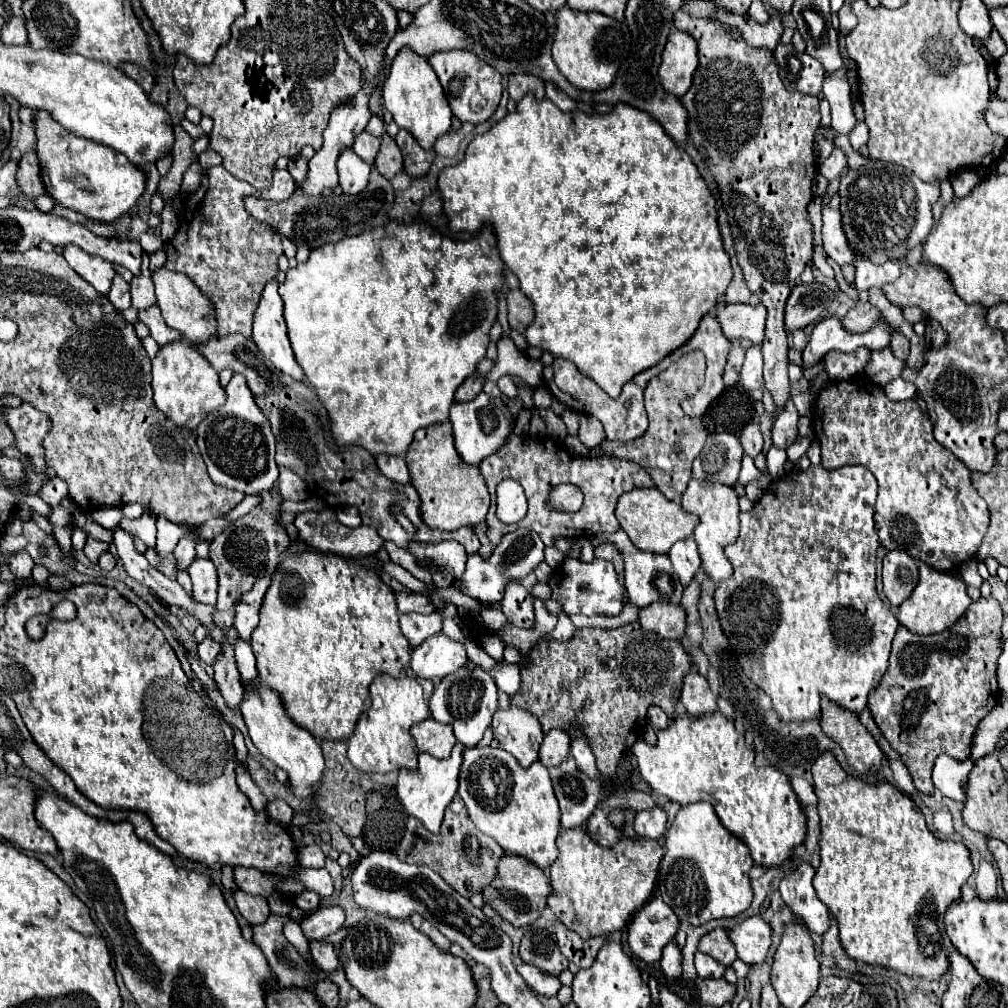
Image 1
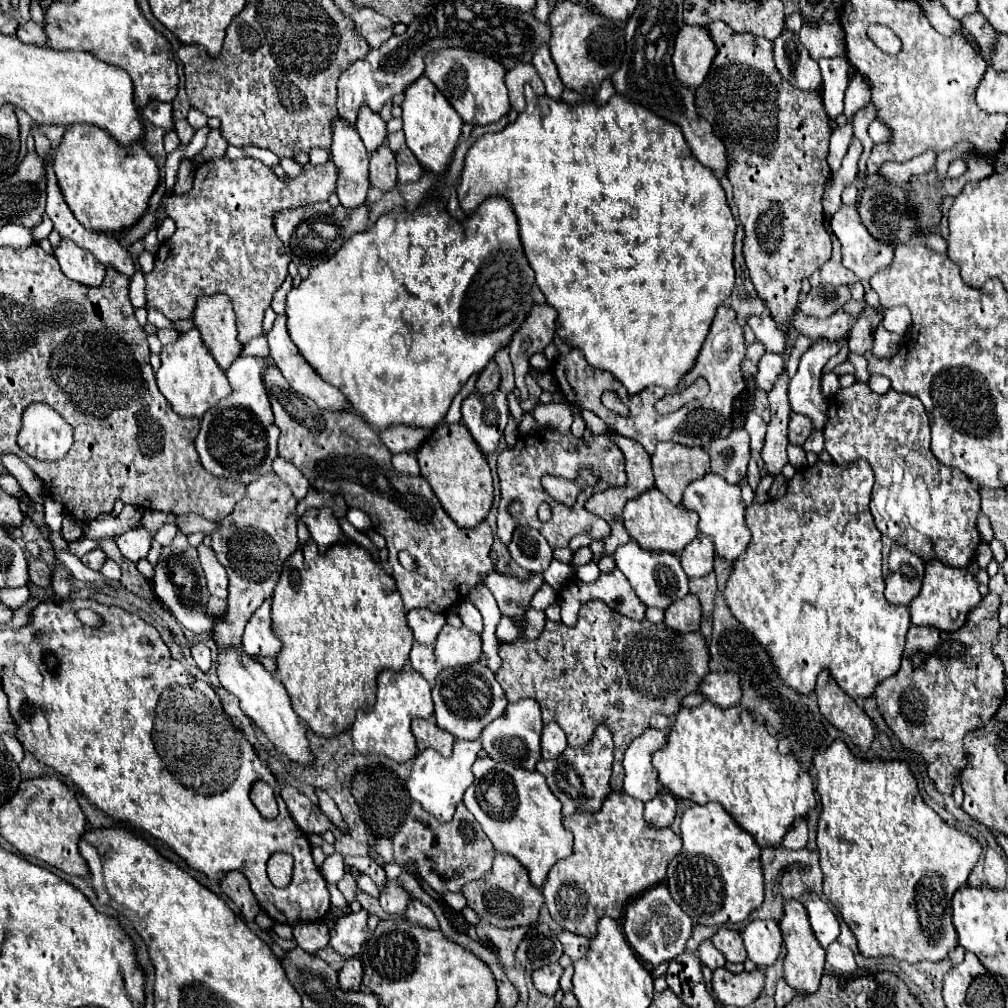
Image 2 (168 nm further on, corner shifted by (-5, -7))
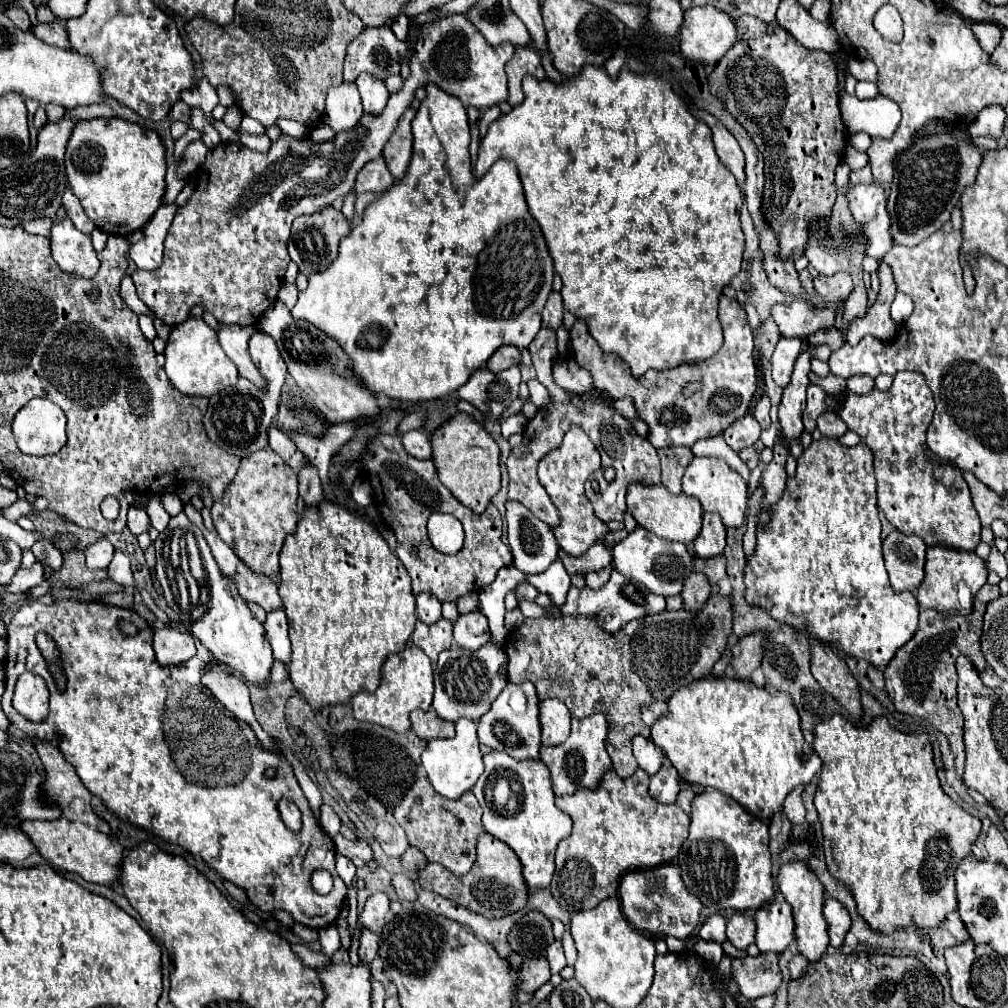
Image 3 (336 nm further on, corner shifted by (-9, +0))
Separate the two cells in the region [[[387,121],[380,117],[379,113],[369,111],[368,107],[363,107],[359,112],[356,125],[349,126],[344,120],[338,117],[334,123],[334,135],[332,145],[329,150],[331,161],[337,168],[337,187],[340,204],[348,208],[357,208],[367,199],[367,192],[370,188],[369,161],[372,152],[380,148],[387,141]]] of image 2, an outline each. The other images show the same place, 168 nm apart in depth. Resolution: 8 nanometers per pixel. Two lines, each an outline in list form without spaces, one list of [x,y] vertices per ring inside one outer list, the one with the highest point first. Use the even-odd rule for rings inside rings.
[[[363,107],[359,112],[358,121],[354,126],[369,153],[375,152],[387,141],[386,123],[379,113],[369,111],[368,107]]]
[[[340,117],[334,123],[334,135],[329,153],[331,154],[330,160],[333,161],[337,168],[337,187],[335,192],[338,195],[340,204],[351,209],[361,206],[367,200],[366,193],[371,186],[369,176],[371,153],[364,147],[364,143],[360,139],[355,126],[349,126]]]

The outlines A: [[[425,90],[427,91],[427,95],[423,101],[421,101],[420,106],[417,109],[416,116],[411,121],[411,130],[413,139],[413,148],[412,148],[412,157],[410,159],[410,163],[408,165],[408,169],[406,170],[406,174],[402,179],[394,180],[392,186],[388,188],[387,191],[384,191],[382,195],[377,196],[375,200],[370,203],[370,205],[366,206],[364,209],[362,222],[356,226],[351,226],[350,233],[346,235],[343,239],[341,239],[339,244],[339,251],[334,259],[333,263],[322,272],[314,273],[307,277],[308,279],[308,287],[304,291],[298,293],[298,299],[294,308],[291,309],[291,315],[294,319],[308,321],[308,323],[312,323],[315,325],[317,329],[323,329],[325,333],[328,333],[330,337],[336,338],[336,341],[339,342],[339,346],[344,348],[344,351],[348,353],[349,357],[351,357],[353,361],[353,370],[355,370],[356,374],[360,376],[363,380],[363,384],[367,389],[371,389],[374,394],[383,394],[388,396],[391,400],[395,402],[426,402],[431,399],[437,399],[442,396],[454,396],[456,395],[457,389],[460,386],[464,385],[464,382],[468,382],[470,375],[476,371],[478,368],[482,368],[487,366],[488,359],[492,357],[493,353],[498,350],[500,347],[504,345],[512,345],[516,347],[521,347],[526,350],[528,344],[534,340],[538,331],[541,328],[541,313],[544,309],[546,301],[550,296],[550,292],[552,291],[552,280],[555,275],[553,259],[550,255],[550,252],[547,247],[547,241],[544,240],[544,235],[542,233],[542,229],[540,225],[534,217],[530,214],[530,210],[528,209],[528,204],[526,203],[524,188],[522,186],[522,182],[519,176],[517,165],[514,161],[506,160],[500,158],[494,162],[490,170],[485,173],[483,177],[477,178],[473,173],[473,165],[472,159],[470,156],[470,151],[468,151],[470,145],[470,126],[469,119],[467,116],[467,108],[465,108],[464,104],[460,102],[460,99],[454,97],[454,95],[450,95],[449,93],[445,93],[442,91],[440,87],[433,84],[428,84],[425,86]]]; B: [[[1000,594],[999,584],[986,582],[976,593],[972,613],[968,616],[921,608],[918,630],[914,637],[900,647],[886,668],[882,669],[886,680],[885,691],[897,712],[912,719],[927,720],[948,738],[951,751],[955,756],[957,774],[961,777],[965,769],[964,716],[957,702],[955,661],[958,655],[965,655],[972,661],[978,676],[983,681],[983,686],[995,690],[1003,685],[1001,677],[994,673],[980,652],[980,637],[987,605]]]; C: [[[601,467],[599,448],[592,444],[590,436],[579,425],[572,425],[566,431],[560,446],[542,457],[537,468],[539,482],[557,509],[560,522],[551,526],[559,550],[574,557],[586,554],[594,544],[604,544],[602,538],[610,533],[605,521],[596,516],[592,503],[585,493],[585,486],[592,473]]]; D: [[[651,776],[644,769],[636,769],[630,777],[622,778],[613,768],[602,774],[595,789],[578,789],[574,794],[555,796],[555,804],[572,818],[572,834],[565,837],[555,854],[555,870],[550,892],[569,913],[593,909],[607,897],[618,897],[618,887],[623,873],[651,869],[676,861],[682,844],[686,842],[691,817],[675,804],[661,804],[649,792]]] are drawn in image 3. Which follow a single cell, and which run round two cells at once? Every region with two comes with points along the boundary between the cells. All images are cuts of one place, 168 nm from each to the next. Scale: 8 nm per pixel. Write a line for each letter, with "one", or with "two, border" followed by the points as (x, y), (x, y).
A: one
B: one
C: one
D: one

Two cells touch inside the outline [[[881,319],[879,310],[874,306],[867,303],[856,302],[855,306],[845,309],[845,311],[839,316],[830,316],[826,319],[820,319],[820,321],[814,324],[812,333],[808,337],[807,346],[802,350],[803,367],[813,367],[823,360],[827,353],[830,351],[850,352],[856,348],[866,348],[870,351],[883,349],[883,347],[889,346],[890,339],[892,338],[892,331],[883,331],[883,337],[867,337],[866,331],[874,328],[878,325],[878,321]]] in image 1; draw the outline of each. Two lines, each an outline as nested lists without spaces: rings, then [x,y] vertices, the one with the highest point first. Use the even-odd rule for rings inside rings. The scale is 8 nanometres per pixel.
[[[856,302],[855,306],[845,309],[840,315],[843,329],[847,332],[857,334],[869,331],[878,325],[881,319],[879,310],[867,303]]]
[[[830,316],[814,324],[807,346],[802,350],[803,367],[813,367],[823,360],[830,351],[850,352],[856,348],[870,351],[889,346],[892,331],[883,331],[883,337],[867,337],[864,333],[849,333],[843,329],[839,316]]]

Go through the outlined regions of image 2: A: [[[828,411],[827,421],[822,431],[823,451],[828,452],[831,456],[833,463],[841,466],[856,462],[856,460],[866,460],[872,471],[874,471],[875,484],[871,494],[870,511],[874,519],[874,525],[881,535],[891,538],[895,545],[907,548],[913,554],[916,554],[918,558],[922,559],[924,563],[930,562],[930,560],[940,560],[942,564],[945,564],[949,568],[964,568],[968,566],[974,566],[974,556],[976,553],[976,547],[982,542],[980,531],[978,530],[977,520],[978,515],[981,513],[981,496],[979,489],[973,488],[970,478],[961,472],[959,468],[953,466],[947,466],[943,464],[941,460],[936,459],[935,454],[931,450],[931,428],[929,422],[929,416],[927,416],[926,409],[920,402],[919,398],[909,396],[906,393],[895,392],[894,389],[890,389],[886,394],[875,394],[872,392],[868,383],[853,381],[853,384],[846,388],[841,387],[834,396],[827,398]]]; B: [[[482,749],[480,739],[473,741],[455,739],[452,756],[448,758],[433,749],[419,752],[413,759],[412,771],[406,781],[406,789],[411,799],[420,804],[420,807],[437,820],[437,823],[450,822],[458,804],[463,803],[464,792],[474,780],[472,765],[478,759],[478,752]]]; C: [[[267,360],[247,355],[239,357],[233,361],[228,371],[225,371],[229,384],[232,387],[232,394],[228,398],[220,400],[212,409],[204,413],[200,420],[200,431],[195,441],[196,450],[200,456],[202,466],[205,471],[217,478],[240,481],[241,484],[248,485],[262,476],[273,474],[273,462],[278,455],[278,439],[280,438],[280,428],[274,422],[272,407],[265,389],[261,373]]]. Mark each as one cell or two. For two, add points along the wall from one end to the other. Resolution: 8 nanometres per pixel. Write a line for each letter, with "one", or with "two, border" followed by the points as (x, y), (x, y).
A: one
B: one
C: one

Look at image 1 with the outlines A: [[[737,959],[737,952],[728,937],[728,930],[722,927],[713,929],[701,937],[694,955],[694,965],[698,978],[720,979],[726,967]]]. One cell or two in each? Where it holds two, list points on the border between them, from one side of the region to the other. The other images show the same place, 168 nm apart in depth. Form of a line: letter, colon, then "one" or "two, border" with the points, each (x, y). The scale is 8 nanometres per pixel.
A: two, border (698, 950), (706, 952), (726, 966)

